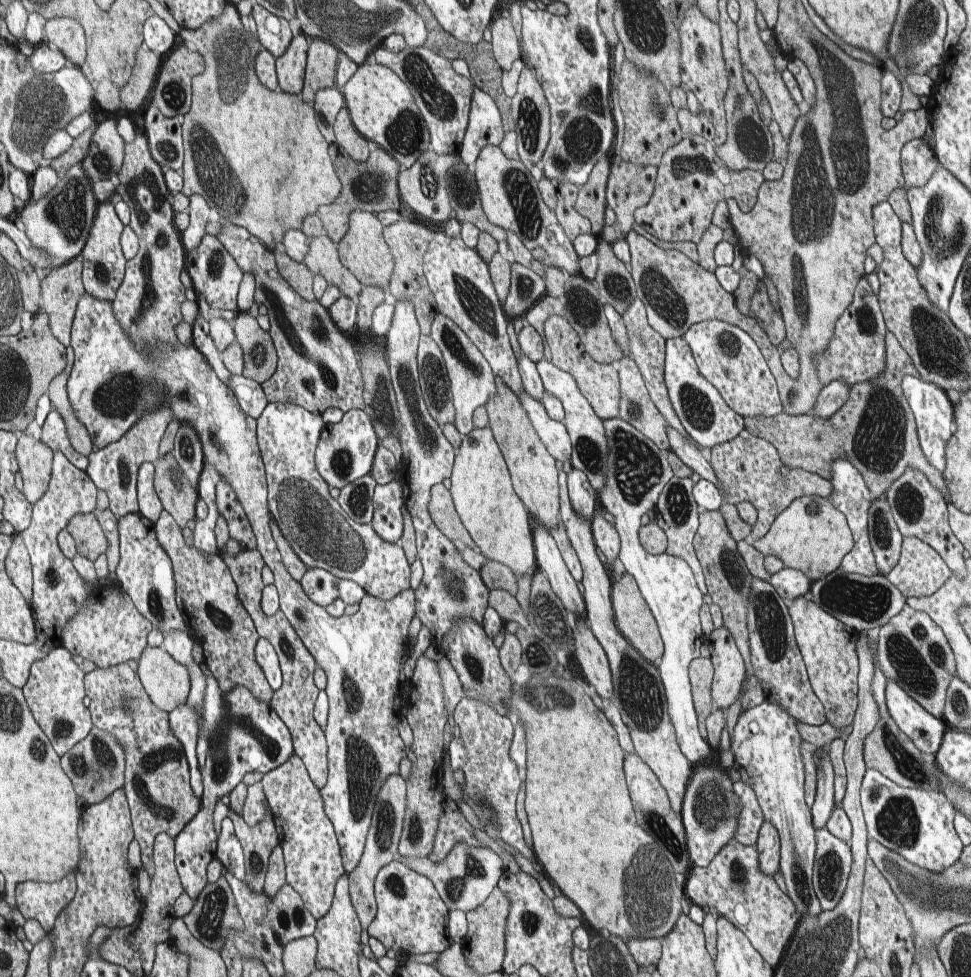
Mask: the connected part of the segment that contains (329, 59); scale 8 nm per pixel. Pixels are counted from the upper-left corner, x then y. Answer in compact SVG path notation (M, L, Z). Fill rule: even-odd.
M313 40L311 50L307 53L306 84L301 93L304 102L313 105L320 89L336 86L336 62L339 62L339 57L333 43Z

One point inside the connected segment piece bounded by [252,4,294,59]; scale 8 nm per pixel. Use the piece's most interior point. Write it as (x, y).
(274, 33)

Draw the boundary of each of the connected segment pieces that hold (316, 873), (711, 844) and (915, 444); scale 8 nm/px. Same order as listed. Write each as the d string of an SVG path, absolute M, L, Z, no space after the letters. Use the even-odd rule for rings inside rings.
M295 753L278 769L263 774L260 781L265 787L267 802L279 834L279 845L286 863L287 884L296 889L308 912L318 920L330 910L334 885L346 872L338 833L327 814L322 791Z
M702 765L696 767L695 777L691 778L687 796L684 797L681 814L688 854L694 866L710 865L716 853L732 841L738 824L738 814L740 814L740 798L736 798L728 773L718 766L716 768Z
M888 331L885 338L884 370L871 381L851 386L848 402L830 418L812 414L790 416L782 412L773 417L747 417L745 429L771 442L787 466L819 474L829 481L832 479L832 462L836 458L846 458L864 478L872 499L883 497L892 482L898 480L908 468L912 468L927 476L930 484L949 504L951 501L943 474L928 462L922 452L914 414L901 387L902 378L908 375L920 379L912 358L900 346L894 334Z

